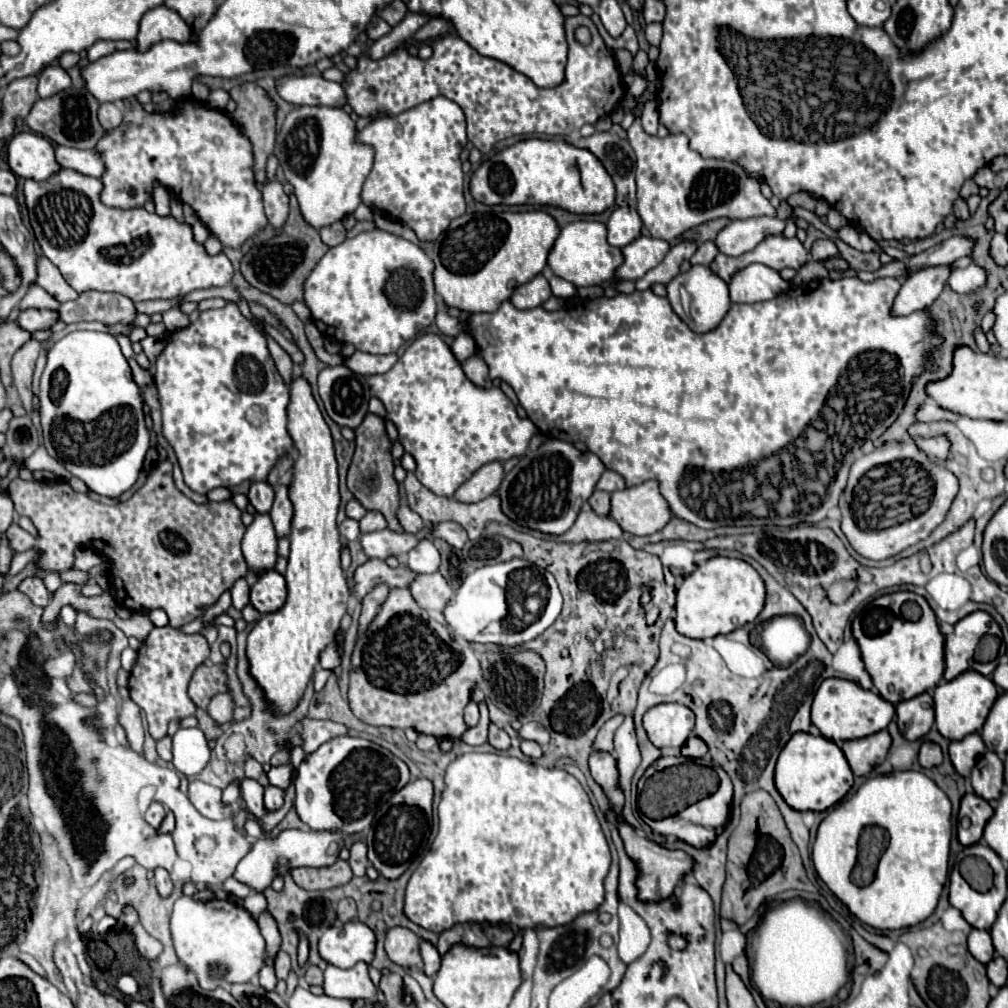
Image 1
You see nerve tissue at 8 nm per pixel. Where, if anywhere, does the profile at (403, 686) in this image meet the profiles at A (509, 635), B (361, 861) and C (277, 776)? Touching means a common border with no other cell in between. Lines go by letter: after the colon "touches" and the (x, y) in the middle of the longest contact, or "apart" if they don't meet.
A: touches (455, 635)
B: apart
C: apart

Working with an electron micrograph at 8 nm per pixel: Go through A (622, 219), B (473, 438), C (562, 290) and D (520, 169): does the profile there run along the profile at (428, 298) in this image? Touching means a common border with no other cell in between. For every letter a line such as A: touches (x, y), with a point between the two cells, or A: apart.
A: apart
B: touches (416, 336)
C: apart
D: apart

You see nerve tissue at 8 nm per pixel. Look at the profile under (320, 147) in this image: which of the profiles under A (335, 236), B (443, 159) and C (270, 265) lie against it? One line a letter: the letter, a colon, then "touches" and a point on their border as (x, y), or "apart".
A: touches (330, 224)
B: touches (372, 162)
C: touches (301, 212)

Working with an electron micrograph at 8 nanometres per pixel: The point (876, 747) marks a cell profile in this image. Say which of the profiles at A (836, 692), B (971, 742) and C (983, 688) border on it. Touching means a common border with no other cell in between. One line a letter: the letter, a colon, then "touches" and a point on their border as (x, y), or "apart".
A: touches (866, 736)
B: apart
C: apart

